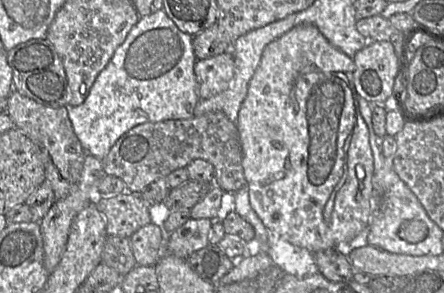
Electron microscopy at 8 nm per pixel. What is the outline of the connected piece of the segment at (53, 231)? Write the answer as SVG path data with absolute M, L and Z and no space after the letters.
M86 154L83 169L78 183L73 187L72 192L59 201L55 201L48 213L39 222L44 247L44 266L51 274L58 265L67 244L71 224L77 214L89 203L97 198L97 186L106 175L102 167L102 160Z

